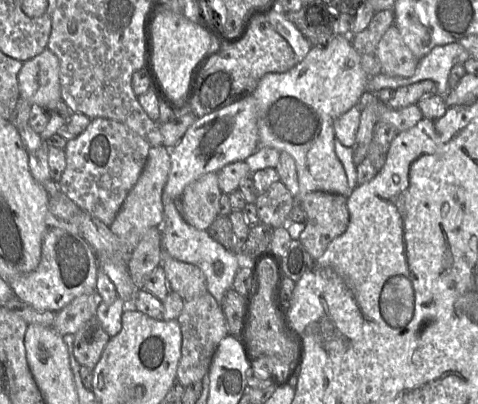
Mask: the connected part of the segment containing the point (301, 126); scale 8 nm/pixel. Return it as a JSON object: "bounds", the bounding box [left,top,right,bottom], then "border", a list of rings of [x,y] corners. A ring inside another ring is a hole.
{"bounds":[252,35,368,204],"border":[[[335,35],[326,45],[312,47],[305,59],[289,71],[266,74],[258,83],[252,95],[257,103],[259,145],[286,152],[295,160],[299,181],[299,192],[294,197],[296,203],[300,204],[306,194],[316,191],[343,194],[346,198],[351,194],[344,167],[335,153],[334,127],[342,114],[356,106],[366,90],[368,79],[352,38]]]}

